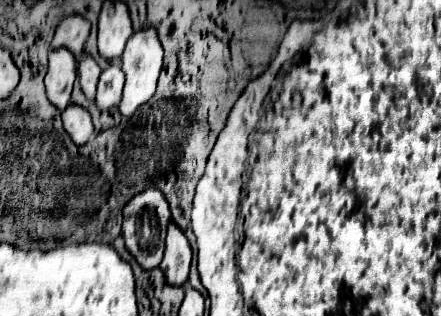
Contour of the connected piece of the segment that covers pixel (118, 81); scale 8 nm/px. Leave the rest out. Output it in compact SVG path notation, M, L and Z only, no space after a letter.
M110 65L98 83L98 95L96 95L96 105L100 111L110 109L114 105L120 103L120 95L122 95L122 87L124 87L124 73L120 67Z

